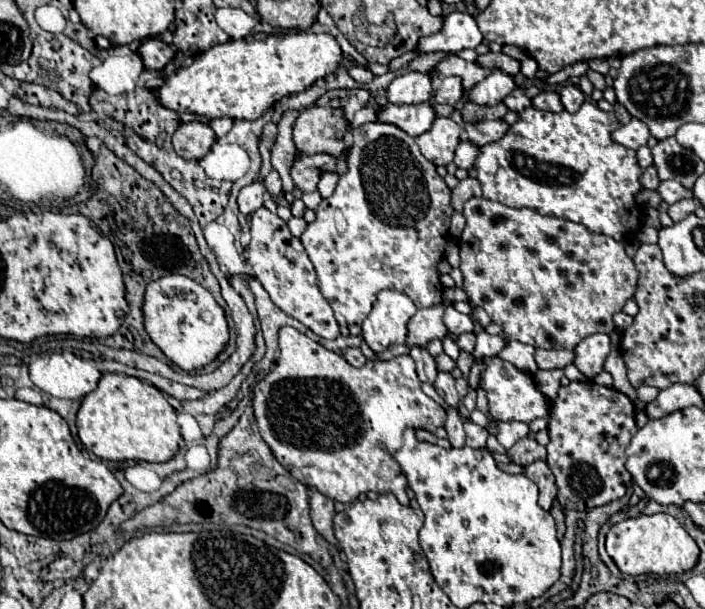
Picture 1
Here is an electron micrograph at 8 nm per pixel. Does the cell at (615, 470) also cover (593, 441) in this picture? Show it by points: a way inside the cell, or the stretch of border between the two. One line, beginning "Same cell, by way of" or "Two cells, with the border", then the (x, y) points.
Same cell, by way of (606, 461)

